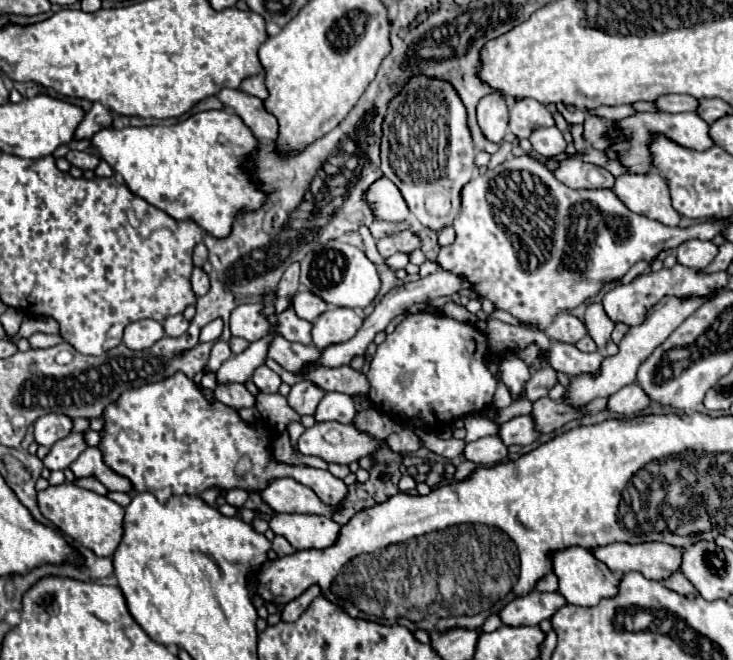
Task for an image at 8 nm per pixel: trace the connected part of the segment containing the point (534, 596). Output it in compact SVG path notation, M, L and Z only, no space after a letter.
M533 590L527 596L515 598L501 612L499 618L505 626L539 626L543 620L553 618L553 614L565 606L565 598L559 592L539 592Z

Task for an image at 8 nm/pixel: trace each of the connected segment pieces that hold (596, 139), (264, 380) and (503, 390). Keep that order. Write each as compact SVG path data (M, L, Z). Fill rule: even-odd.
M589 116L583 126L583 140L591 144L595 150L609 150L617 142L623 142L625 136L621 128L617 128L615 120L605 120L599 116Z
M259 366L253 374L253 382L257 384L257 388L261 392L277 392L279 384L281 384L281 378L273 370L269 370L267 366Z
M502 381L499 382L499 386L497 387L493 398L493 405L496 408L505 408L510 406L512 403L513 399L511 398L509 390Z

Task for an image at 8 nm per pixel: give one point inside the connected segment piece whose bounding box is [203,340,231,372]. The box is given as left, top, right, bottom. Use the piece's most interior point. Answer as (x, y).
(220, 353)

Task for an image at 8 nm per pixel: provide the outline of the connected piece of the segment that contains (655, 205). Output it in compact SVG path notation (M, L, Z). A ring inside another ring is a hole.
M659 172L623 174L615 178L613 192L635 214L657 220L665 226L677 226L681 220L669 202L669 188Z

